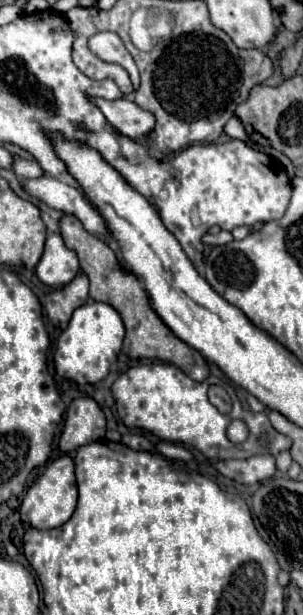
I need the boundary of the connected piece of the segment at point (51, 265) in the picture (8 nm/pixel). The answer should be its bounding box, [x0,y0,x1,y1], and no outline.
[37,234,79,286]

